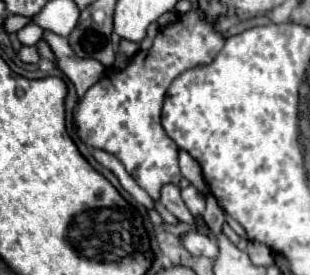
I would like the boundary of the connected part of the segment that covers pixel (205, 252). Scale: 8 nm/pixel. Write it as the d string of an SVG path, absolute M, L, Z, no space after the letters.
M195 230L183 234L179 240L181 240L183 248L185 248L189 254L193 254L193 256L207 256L207 258L215 258L215 254L219 252L217 246L215 246L215 242L213 242L209 236L199 234L199 232L195 232Z

